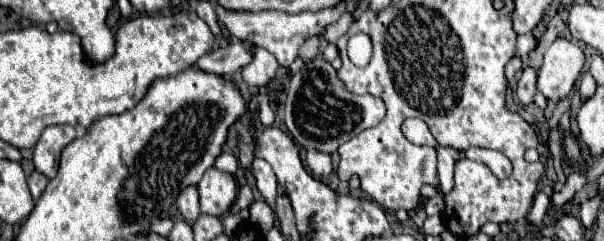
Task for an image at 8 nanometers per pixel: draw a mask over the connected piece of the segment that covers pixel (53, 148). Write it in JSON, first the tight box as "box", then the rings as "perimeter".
{"box":[34,125,76,179],"perimeter":[[[50,125],[44,129],[38,145],[34,147],[34,165],[36,171],[46,175],[48,179],[56,177],[56,165],[60,161],[60,153],[64,145],[76,139],[76,131],[72,125]]]}

